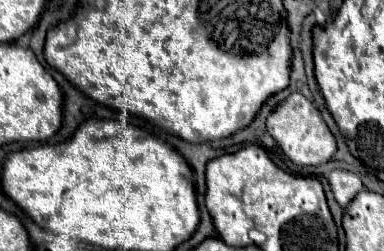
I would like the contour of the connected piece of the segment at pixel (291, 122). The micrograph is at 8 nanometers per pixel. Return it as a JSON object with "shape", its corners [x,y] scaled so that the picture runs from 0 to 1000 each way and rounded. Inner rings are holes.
{"shape":[[[781,367],[755,375],[729,422],[719,422],[693,470],[693,518],[734,590],[734,606],[776,661],[828,661],[854,645],[875,606],[875,558],[839,478],[823,422]]]}

